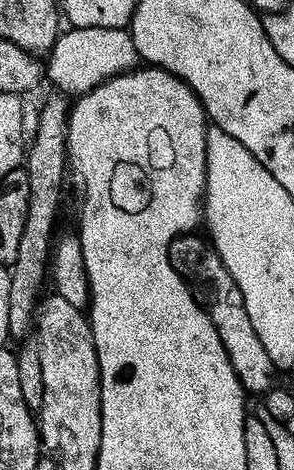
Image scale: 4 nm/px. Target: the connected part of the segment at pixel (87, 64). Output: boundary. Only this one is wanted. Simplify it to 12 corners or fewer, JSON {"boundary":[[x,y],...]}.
{"boundary":[[72,27],[47,78],[80,96],[138,65],[128,29]]}

